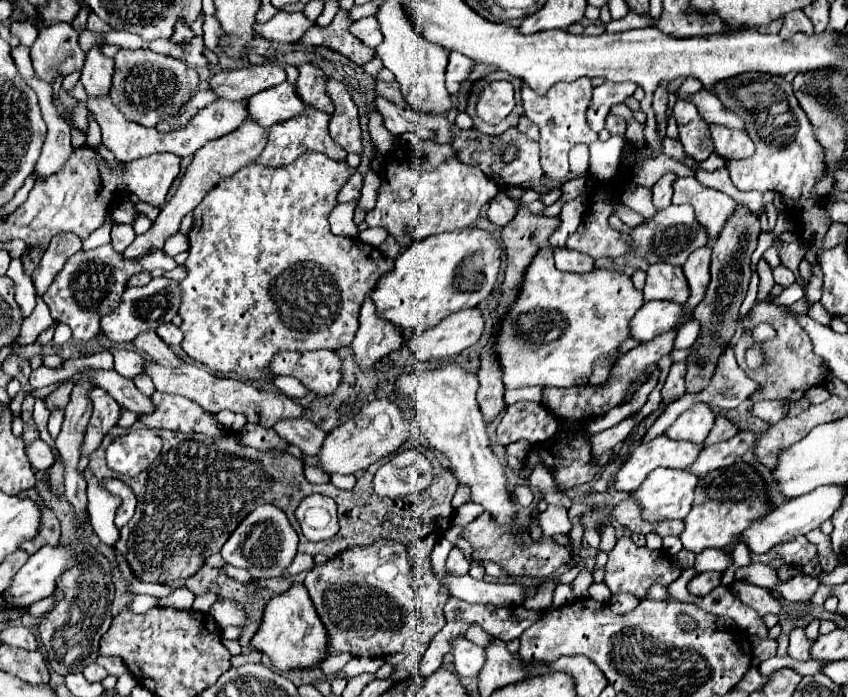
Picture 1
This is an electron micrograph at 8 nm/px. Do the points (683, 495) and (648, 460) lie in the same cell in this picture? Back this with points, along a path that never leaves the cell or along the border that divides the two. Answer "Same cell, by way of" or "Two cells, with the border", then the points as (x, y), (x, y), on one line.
Two cells, with the border (632, 493), (657, 468), (688, 468)

